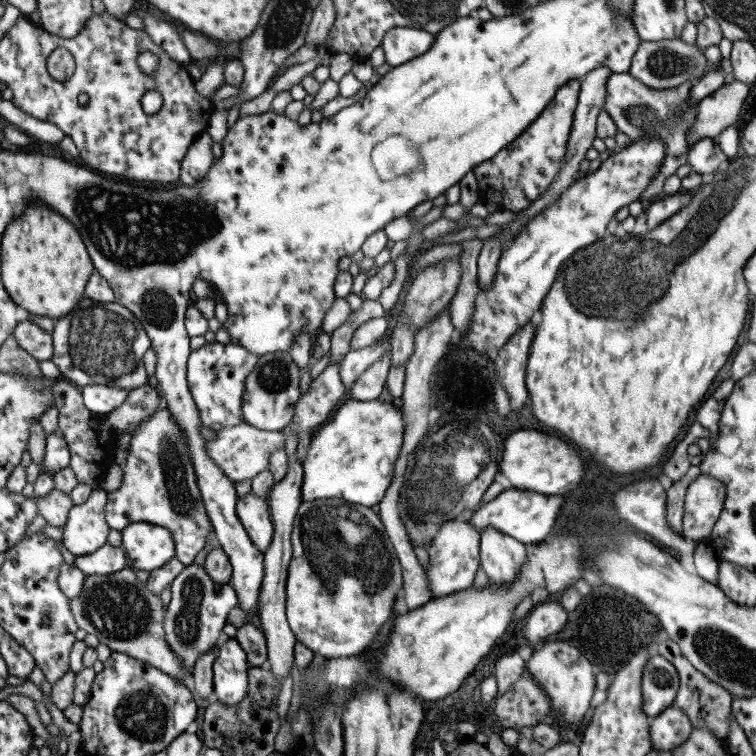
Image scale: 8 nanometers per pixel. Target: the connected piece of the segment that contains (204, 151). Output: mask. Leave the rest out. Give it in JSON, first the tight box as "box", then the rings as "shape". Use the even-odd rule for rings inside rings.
{"box":[180,132,212,185],"shape":[[[207,132],[201,133],[184,152],[180,162],[181,184],[194,185],[207,171],[212,163],[211,139]]]}

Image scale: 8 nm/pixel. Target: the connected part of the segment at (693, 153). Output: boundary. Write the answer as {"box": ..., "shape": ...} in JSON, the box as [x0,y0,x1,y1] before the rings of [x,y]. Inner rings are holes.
{"box":[686,138,727,175],"shape":[[[701,138],[686,151],[686,162],[690,170],[700,175],[717,175],[726,161],[727,157],[715,143],[715,139]]]}

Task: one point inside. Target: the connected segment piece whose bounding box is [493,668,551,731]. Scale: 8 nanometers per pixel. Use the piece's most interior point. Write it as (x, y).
(524, 704)

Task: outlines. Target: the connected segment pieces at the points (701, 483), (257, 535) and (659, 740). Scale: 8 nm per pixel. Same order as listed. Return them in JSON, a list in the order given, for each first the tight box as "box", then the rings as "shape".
[{"box":[682,475,725,540],"shape":[[[700,475],[687,485],[682,506],[682,532],[688,540],[707,539],[721,512],[725,485]]]},{"box":[234,492,273,552],"shape":[[[249,492],[237,499],[234,511],[249,540],[261,552],[267,549],[273,533],[266,499]]]},{"box":[649,706,691,752],"shape":[[[669,706],[651,718],[649,725],[651,745],[654,749],[673,752],[689,739],[691,729],[687,716],[681,710]]]}]

